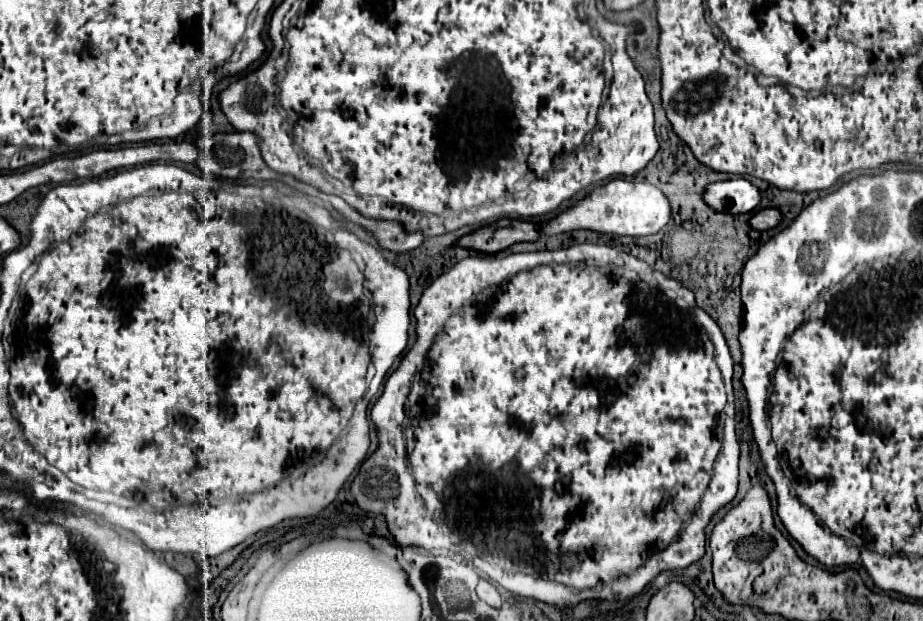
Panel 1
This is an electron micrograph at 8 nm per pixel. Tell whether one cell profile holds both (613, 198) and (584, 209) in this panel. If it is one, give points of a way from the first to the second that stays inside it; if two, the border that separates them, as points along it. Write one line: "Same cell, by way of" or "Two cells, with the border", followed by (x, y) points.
Same cell, by way of (584, 207)

